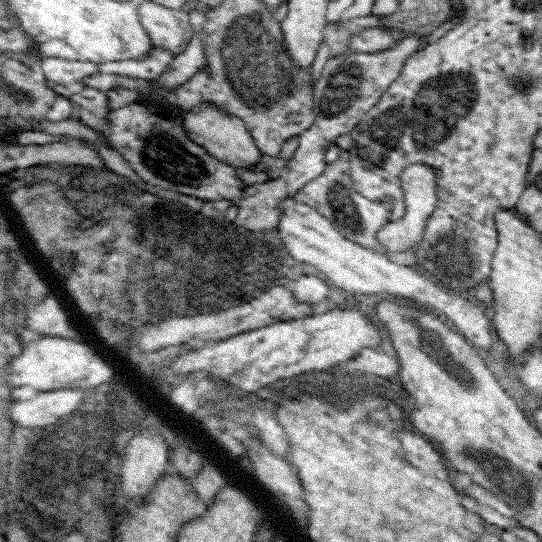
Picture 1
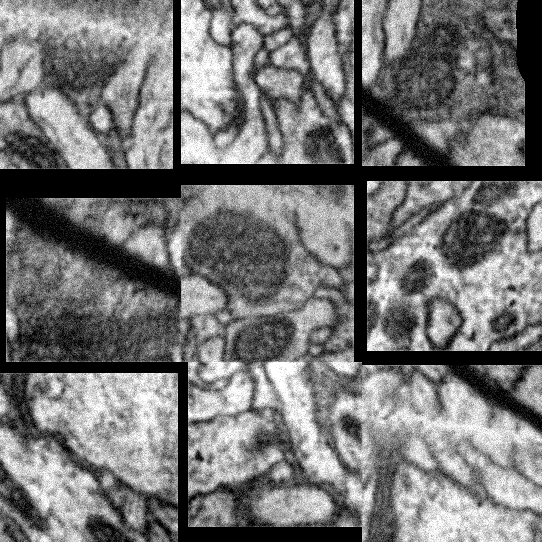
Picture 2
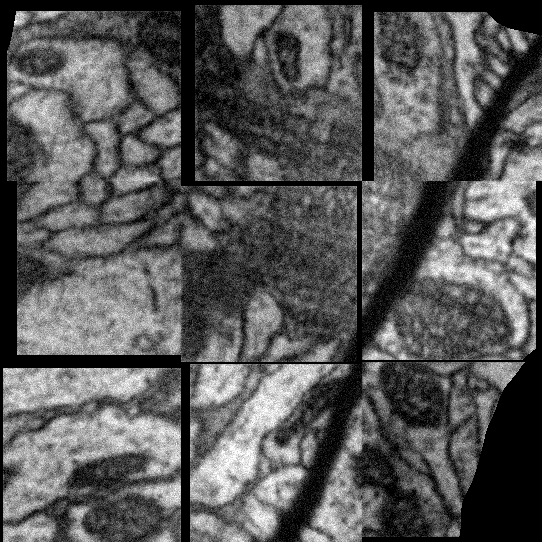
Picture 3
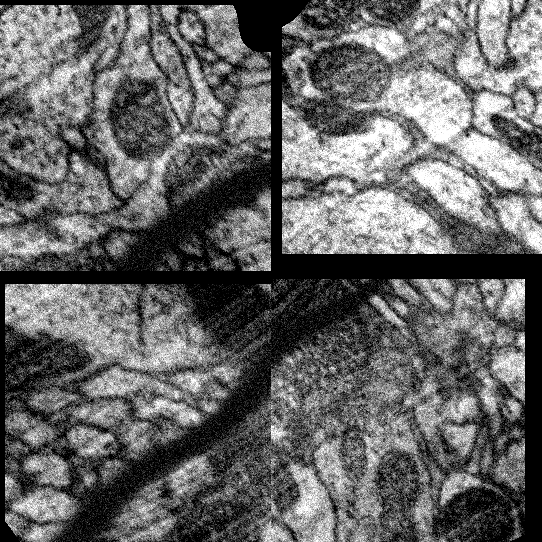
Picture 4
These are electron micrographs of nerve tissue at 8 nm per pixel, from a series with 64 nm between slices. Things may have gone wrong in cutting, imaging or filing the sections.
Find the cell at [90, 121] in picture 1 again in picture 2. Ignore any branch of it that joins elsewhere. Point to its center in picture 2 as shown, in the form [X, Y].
[278, 83]

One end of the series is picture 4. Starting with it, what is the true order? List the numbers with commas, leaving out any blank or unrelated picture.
4, 3, 2, 1

